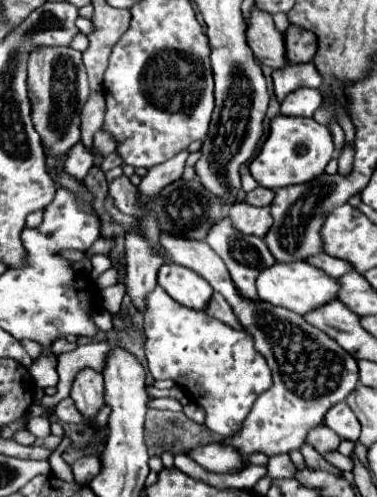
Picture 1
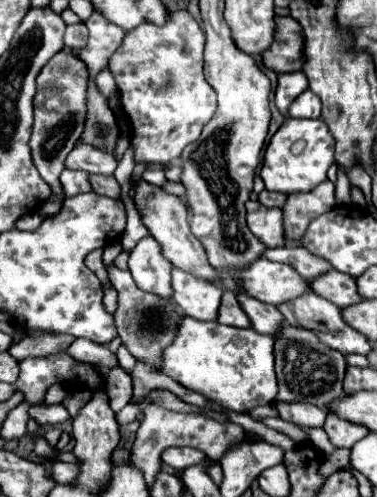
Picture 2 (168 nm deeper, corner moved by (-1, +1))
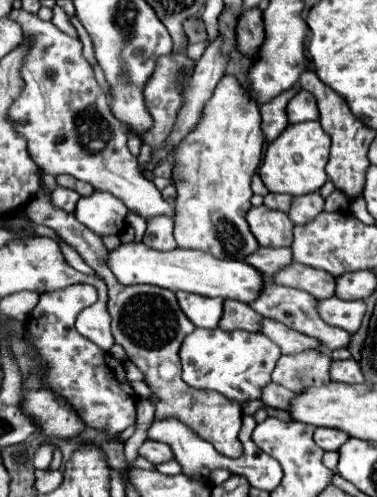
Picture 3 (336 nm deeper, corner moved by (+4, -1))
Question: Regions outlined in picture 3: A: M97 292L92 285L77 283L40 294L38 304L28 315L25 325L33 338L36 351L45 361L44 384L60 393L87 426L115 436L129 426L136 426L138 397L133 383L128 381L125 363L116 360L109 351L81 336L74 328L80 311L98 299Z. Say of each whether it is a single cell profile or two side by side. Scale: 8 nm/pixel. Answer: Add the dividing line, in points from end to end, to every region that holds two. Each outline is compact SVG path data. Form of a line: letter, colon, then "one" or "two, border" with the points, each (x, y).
A: one

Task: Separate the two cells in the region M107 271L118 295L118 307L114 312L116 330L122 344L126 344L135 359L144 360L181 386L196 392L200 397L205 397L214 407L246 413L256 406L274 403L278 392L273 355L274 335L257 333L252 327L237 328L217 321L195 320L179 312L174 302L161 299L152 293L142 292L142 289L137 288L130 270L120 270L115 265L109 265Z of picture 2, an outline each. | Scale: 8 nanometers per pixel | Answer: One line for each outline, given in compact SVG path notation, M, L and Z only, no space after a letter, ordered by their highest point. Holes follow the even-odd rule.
M109 265L107 271L113 288L117 290L118 307L114 312L114 322L122 344L126 344L135 359L144 360L160 371L162 351L173 343L181 312L174 302L137 288L130 270L120 270L115 265Z
M181 313L173 343L162 351L160 372L205 397L214 407L236 413L274 403L278 380L274 369L274 335L217 321L198 321Z

